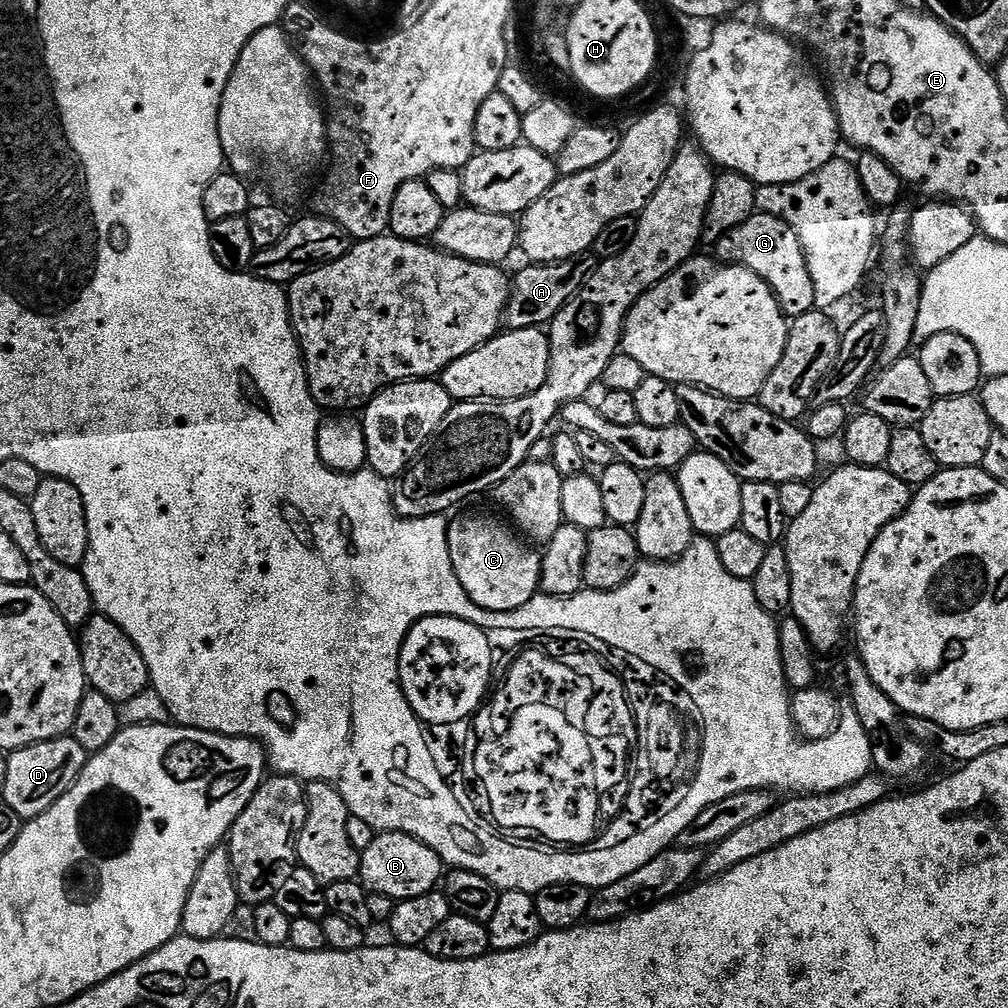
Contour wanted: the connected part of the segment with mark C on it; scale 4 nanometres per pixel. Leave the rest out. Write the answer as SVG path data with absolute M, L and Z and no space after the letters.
M460 516L454 519L448 525L448 545L450 546L450 562L454 566L454 574L458 574L458 582L462 582L462 590L466 590L466 594L473 598L484 598L480 596L500 596L499 611L513 612L522 606L526 606L526 602L530 602L530 598L534 598L540 592L540 575L542 574L542 566L540 565L542 556L539 551L531 543L525 542L503 519L495 520L492 516Z

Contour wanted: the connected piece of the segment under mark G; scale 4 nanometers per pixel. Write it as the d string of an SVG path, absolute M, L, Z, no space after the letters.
M757 211L755 216L742 222L742 226L734 226L734 230L716 241L714 256L722 264L737 264L758 274L776 296L785 316L795 318L816 308L814 278L810 278L802 242L798 242L798 234L794 234L792 227L777 216Z

